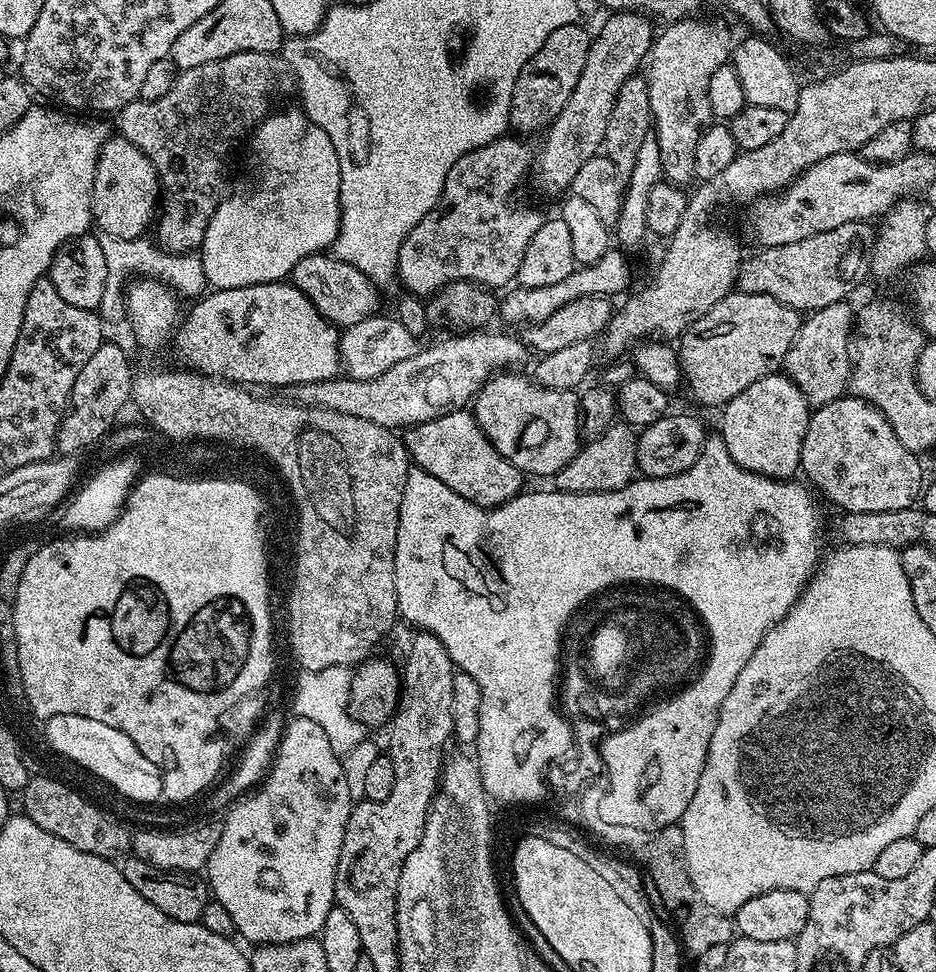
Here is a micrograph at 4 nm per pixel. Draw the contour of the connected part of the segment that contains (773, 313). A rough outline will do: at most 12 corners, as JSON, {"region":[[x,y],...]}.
{"region":[[733,290],[678,340],[700,404],[779,373],[801,313]]}

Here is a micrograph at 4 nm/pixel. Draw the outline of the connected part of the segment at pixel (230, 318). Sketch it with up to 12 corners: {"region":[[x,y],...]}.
{"region":[[291,282],[217,288],[185,369],[287,390],[341,375],[340,332]]}

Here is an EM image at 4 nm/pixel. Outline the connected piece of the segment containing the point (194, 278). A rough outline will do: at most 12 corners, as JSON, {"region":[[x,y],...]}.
{"region":[[97,235],[107,282],[98,312],[125,317],[126,283],[158,279],[187,298],[208,286],[195,253]]}

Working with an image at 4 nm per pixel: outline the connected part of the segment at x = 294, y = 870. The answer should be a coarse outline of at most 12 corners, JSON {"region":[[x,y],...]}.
{"region":[[285,723],[223,817],[211,895],[252,946],[319,937],[354,803]]}

